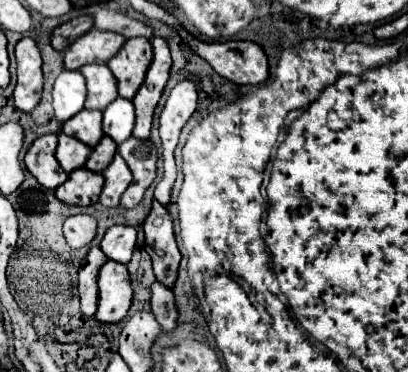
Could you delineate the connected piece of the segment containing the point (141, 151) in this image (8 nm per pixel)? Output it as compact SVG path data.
M129 138L119 146L119 154L127 162L127 166L133 172L133 182L131 186L123 192L121 196L121 206L123 208L133 208L141 202L145 190L151 186L157 174L157 150L151 140L139 140L139 138Z

